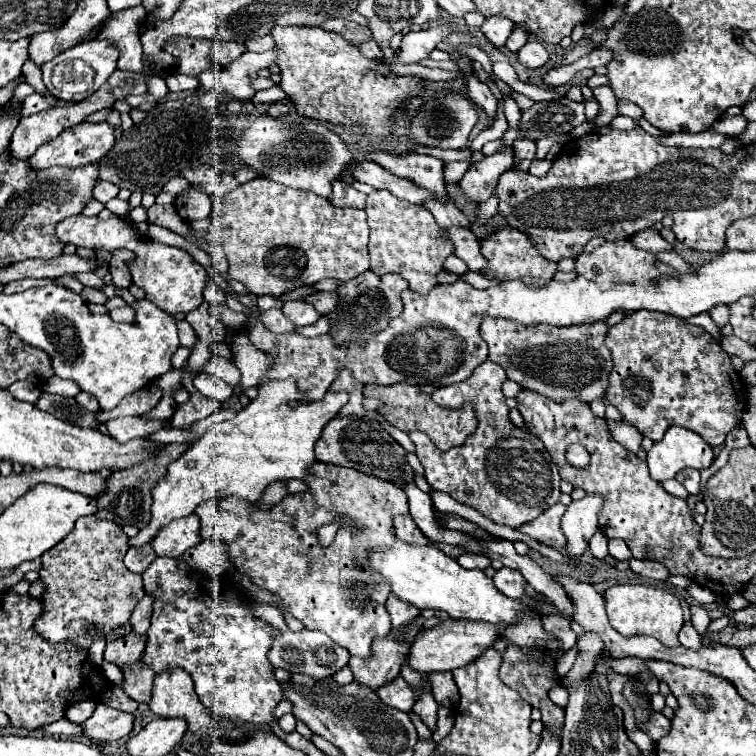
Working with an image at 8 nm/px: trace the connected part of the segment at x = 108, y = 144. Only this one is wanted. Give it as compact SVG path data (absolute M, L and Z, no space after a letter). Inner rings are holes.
M107 121L103 123L79 123L75 127L69 127L65 131L61 131L55 139L47 141L45 145L41 145L31 157L29 157L29 165L37 167L37 169L47 169L53 165L61 165L61 167L79 167L79 165L89 165L101 159L101 155L105 155L115 143L115 127L109 125Z

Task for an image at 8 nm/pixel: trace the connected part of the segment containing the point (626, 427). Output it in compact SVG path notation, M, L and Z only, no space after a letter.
M609 421L609 431L617 443L621 443L629 453L637 453L641 449L641 433L631 423L613 423Z

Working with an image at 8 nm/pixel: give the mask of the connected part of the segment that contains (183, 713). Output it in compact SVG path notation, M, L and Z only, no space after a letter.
M181 667L155 673L153 697L149 701L149 707L159 717L185 717L189 723L189 731L203 737L211 729L221 731L215 725L211 711L205 711L205 707L201 707L197 693L193 691L191 675Z

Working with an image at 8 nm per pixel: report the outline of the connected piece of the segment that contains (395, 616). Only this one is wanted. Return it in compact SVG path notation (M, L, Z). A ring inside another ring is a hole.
M389 595L387 599L387 611L391 615L391 623L393 623L393 629L399 629L403 623L419 617L419 609L401 601L397 595Z

